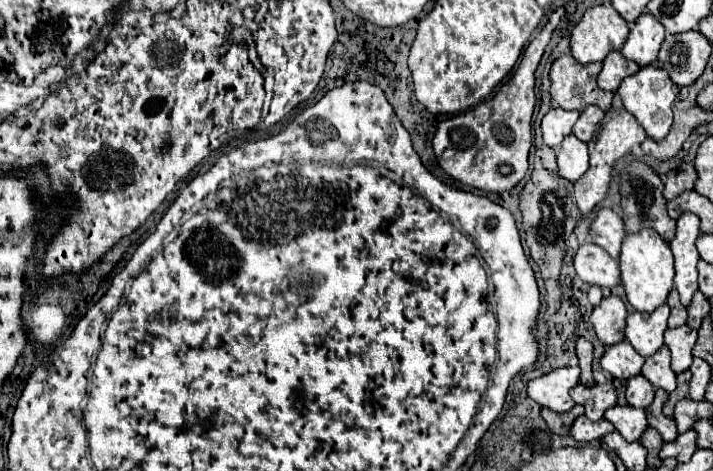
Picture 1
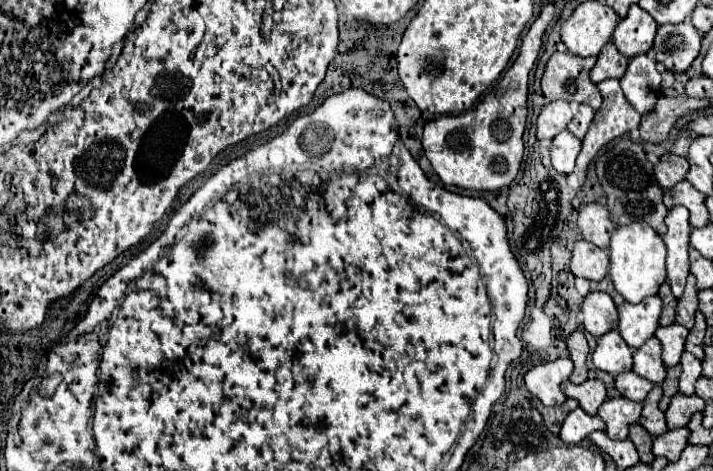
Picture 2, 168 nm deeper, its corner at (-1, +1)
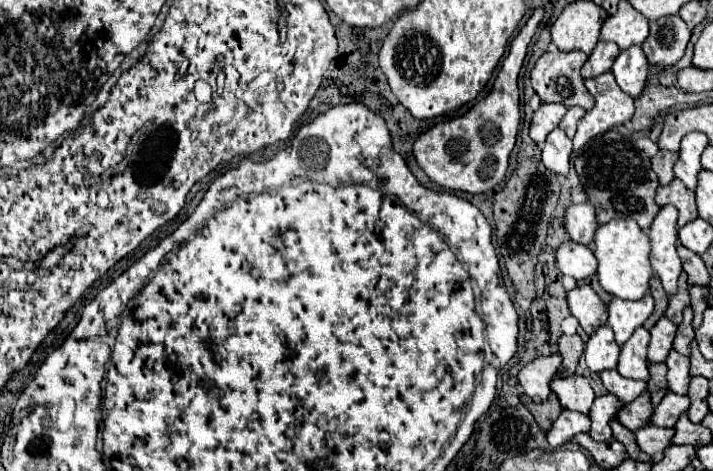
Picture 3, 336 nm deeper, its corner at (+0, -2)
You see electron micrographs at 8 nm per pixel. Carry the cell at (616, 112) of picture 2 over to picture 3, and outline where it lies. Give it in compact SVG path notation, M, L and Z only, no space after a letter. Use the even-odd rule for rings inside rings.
M611 71L595 79L587 79L585 87L595 97L595 107L579 121L577 133L573 137L575 149L581 149L599 133L627 123L635 113L633 99L619 89Z

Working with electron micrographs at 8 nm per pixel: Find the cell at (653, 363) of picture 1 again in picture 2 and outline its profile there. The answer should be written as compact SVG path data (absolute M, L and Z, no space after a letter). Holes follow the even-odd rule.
M654 336L650 340L646 340L636 352L634 352L634 364L632 364L632 372L636 372L638 376L650 380L652 384L660 386L666 378L666 366L660 358L662 346L660 340L656 340Z

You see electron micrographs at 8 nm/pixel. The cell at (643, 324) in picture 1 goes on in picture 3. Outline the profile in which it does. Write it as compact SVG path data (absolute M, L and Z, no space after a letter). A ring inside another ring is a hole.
M649 293L639 301L613 299L607 305L607 309L609 309L609 327L615 331L615 341L619 345L627 343L627 339L635 333L635 327L643 327L653 307L655 301Z

